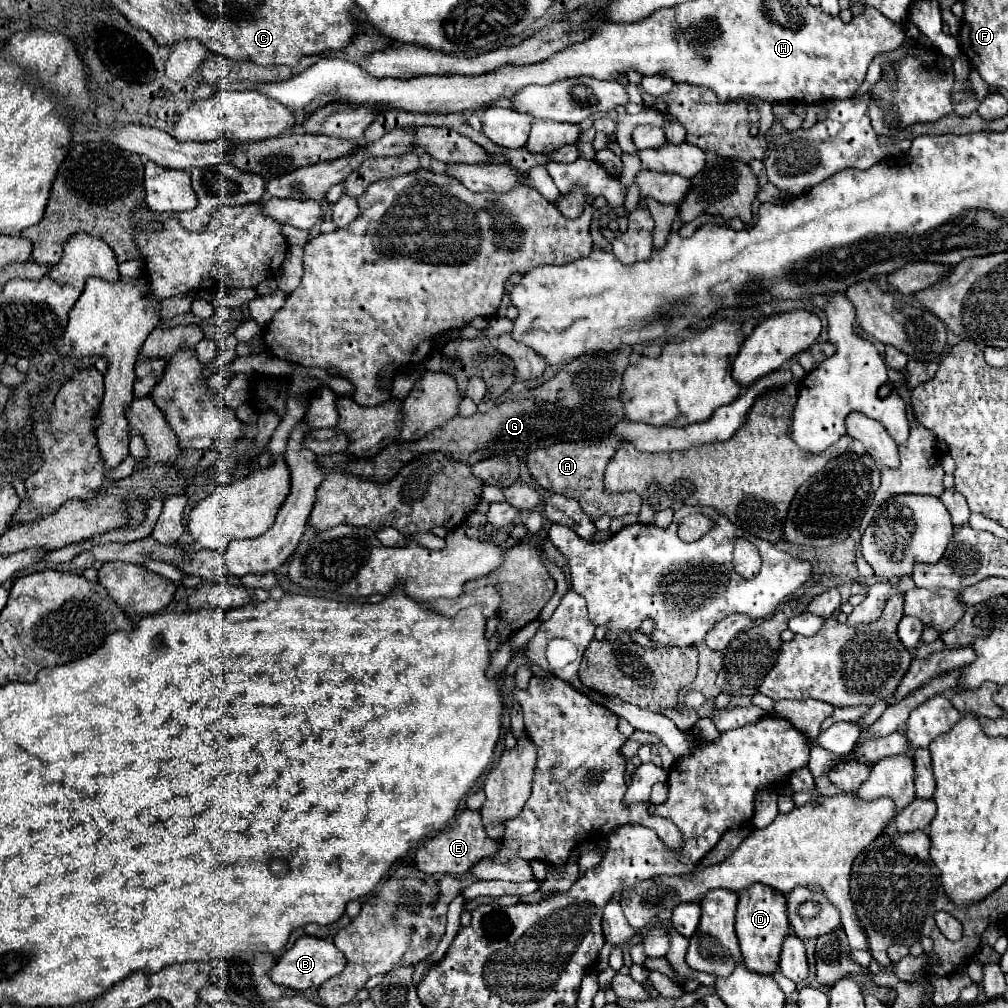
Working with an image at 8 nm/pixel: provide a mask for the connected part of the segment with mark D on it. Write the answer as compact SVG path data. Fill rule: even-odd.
M751 885L739 897L735 929L737 929L739 947L741 947L745 967L753 973L773 975L779 967L779 955L781 955L783 939L789 935L785 897L781 897L781 893L773 893L767 885Z

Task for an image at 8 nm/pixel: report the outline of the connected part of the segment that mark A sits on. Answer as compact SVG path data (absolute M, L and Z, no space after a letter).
M585 441L579 443L555 443L549 447L535 449L527 455L527 469L529 475L535 479L537 485L551 493L559 493L571 499L577 499L581 509L591 517L591 521L597 521L603 515L609 517L621 517L627 513L639 513L641 511L641 497L637 493L617 493L617 495L607 495L603 491L603 473L613 457L615 447L595 441L585 445Z

